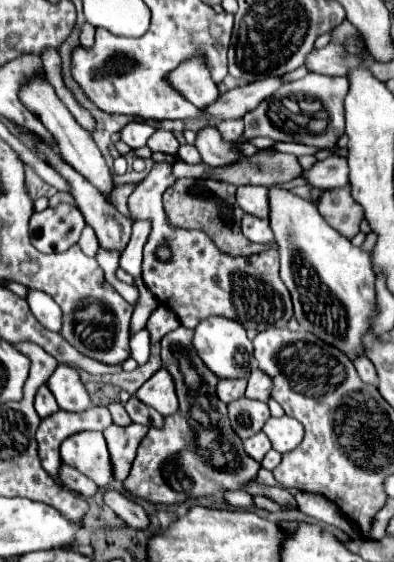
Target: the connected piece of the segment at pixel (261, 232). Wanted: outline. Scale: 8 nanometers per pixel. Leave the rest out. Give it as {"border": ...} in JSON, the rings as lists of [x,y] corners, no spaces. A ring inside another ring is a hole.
{"border":[[[244,214],[244,218],[242,218],[242,234],[248,240],[260,242],[260,244],[274,240],[274,234],[270,230],[268,220],[260,220],[260,218],[254,218],[254,216],[248,216],[248,214]]]}

